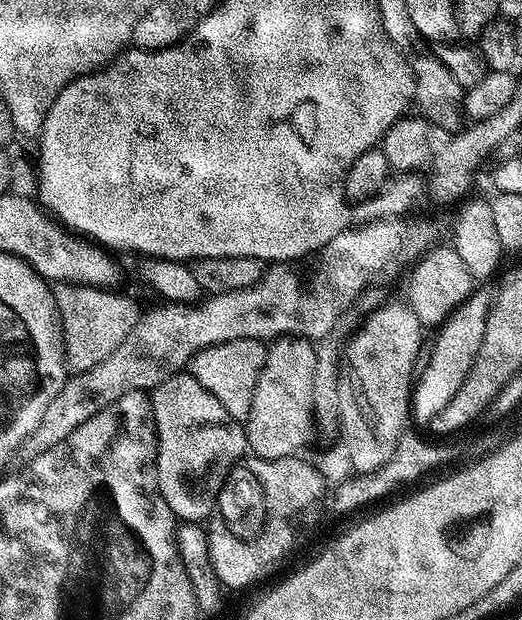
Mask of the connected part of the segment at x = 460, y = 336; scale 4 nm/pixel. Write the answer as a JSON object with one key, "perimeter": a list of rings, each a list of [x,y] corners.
{"perimeter":[[[483,284],[476,287],[467,297],[461,307],[455,309],[450,318],[444,321],[438,329],[439,336],[435,342],[427,368],[420,371],[412,393],[412,419],[430,425],[431,420],[437,416],[452,400],[453,395],[461,388],[465,376],[469,372],[473,358],[481,346],[484,337],[485,322],[494,304],[497,295],[496,287]]]}

